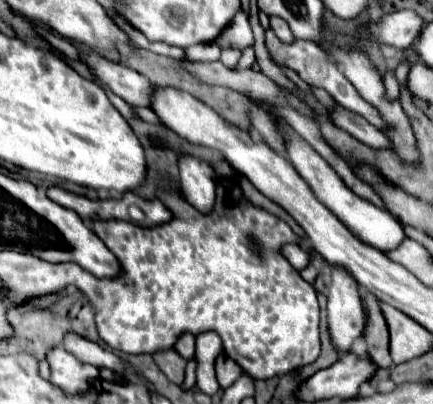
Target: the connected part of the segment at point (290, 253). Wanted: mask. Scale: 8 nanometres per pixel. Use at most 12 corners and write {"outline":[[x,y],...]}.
{"outline":[[286,244],[282,254],[296,270],[306,268],[306,252]]}

